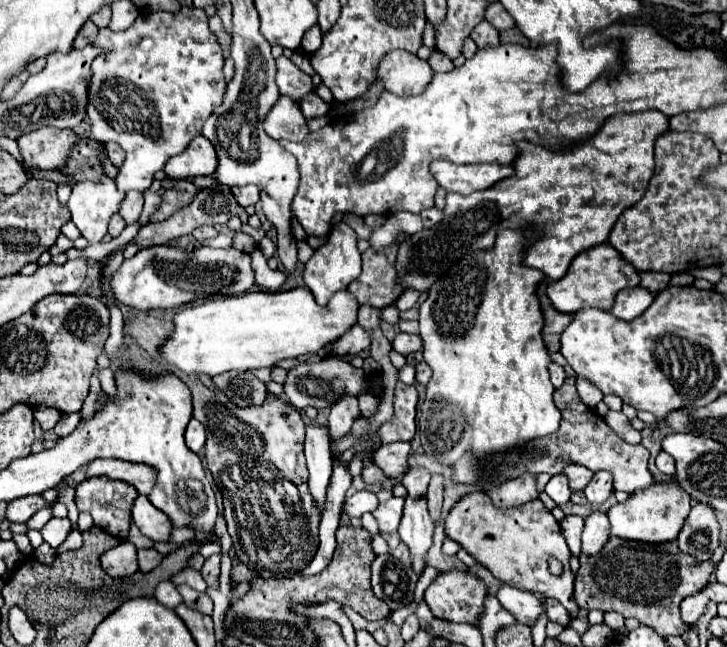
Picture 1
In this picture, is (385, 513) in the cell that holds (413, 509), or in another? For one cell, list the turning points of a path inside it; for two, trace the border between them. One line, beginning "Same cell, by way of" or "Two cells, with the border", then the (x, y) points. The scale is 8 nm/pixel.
Two cells, with the border (400, 524), (403, 516), (405, 498)

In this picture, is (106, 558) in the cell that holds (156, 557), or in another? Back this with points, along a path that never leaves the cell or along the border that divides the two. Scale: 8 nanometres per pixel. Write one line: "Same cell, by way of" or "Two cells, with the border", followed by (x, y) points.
Two cells, with the border (137, 550), (137, 561), (139, 569)

